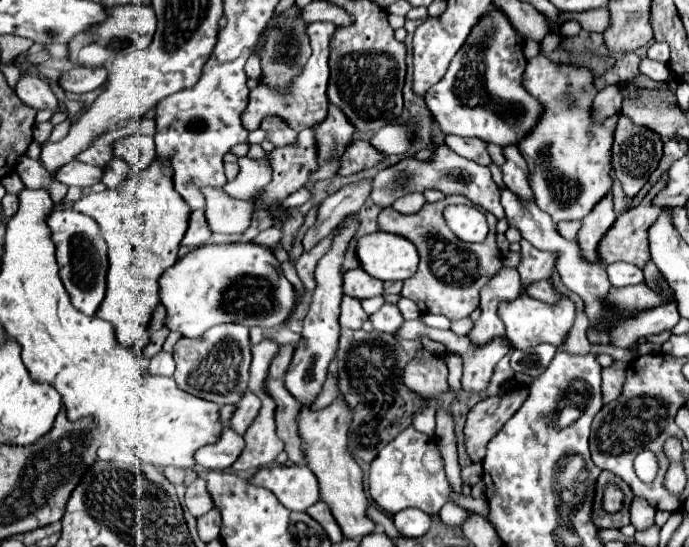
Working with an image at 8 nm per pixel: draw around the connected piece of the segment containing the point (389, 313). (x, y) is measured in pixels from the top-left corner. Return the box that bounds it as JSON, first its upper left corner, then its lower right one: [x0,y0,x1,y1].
[371,304,405,334]

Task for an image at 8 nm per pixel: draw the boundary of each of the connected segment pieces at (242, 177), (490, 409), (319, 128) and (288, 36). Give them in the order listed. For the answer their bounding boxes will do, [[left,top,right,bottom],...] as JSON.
[[223,156,271,202],[465,384,529,462],[307,102,355,188],[259,6,311,90]]

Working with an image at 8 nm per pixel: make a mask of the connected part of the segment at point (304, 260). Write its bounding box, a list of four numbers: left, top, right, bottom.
[295,240,329,292]

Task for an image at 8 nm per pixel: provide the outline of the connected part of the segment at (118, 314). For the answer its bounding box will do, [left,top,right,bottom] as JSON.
[73,160,191,356]

